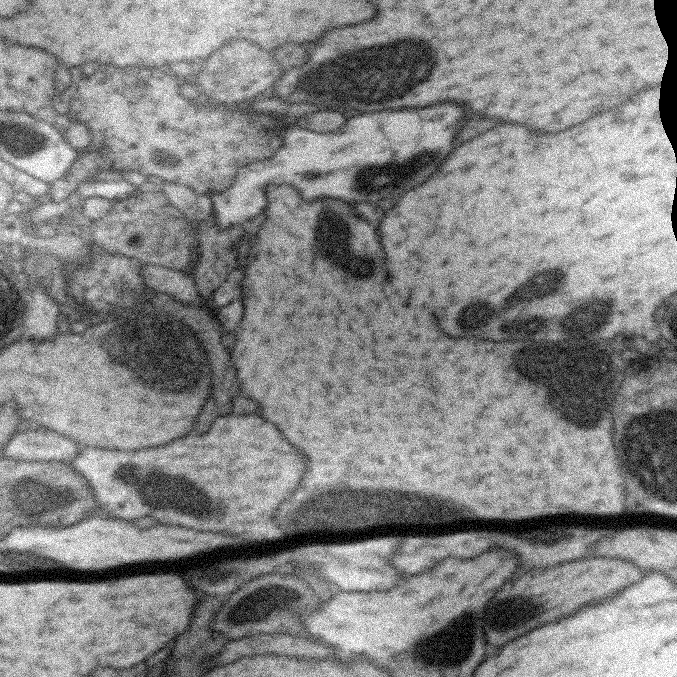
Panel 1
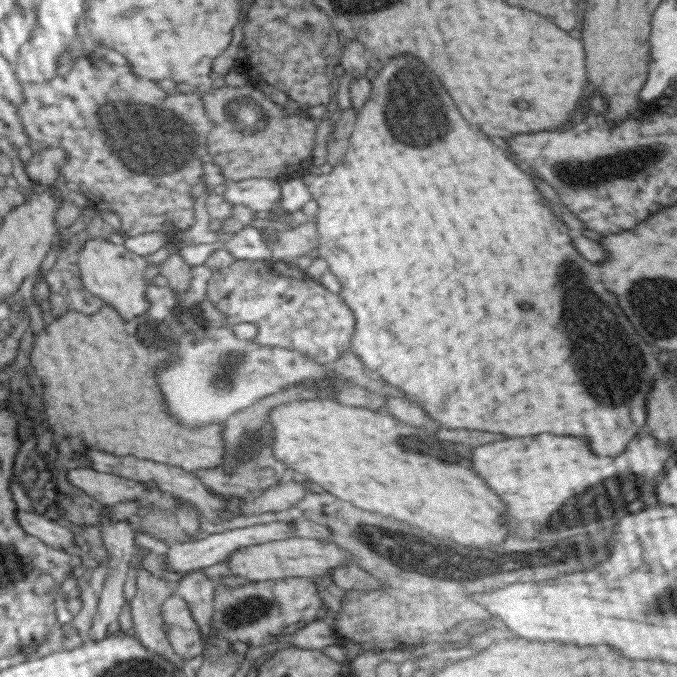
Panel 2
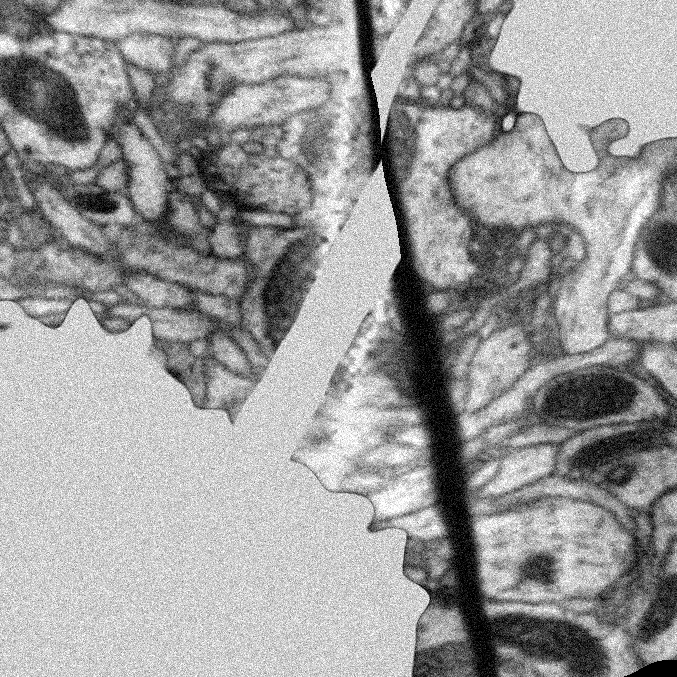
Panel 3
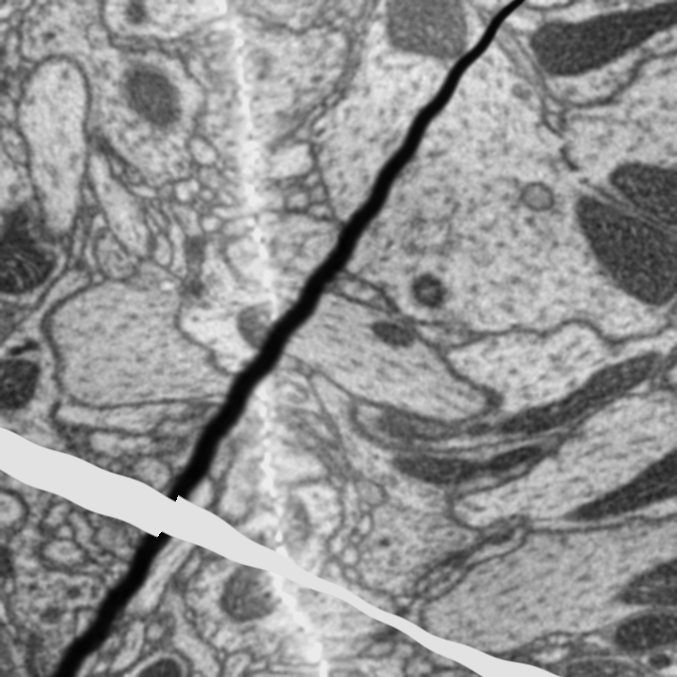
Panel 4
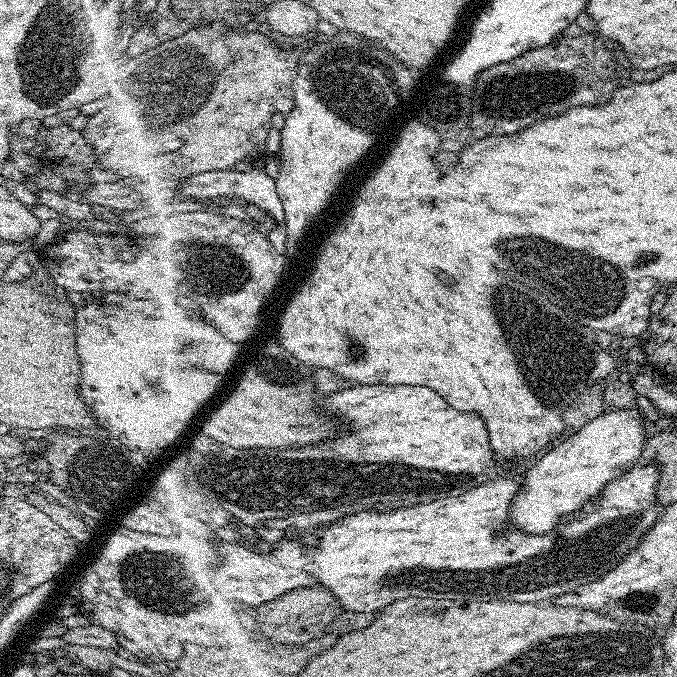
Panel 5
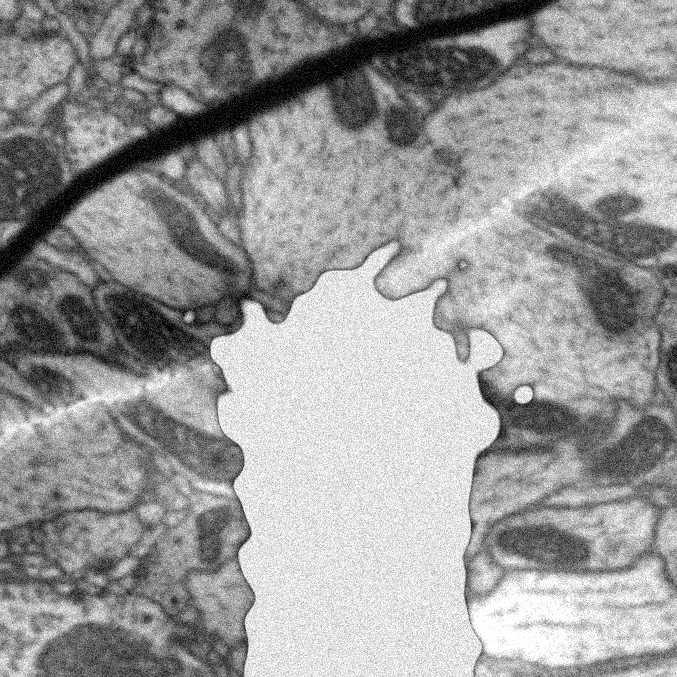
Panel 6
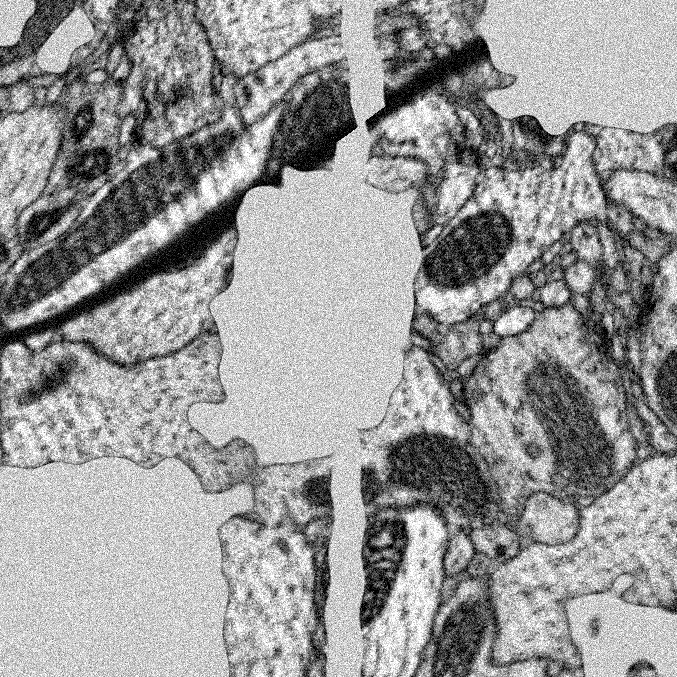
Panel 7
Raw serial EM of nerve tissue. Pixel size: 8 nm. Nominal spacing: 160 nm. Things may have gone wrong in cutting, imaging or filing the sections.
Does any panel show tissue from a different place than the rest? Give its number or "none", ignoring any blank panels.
3

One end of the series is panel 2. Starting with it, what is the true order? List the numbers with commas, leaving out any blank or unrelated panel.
2, 4, 5, 7, 6, 1

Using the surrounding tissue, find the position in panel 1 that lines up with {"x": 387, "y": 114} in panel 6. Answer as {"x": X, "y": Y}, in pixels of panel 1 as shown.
{"x": 368, "y": 230}

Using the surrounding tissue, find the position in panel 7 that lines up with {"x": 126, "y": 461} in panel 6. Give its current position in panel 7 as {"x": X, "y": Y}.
{"x": 197, "y": 89}

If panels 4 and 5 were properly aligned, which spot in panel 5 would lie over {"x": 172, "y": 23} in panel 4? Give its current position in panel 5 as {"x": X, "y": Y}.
{"x": 93, "y": 82}

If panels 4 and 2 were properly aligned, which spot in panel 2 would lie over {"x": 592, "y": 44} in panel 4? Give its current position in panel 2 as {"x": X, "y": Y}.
{"x": 608, "y": 166}

